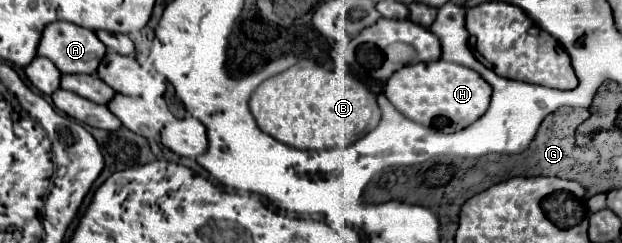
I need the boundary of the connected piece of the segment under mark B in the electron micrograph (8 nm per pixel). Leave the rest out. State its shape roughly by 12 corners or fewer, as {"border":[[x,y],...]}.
{"border":[[310,59],[250,97],[264,133],[342,149],[380,121],[360,79]]}

